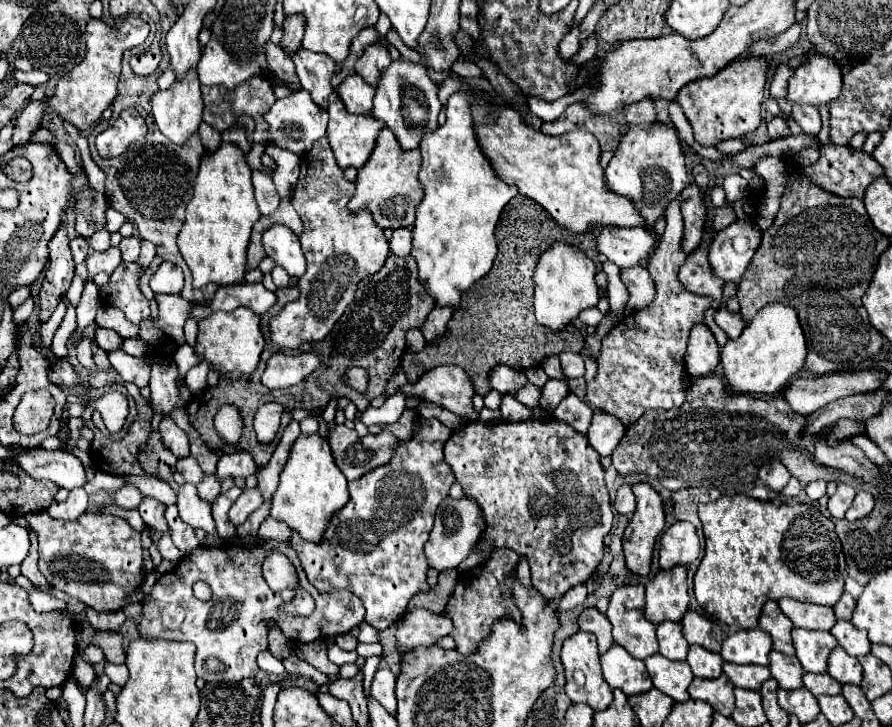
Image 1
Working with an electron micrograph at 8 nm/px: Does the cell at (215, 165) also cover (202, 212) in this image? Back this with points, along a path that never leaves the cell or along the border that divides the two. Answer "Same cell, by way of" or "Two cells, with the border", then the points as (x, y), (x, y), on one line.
Same cell, by way of (218, 181), (209, 205)

